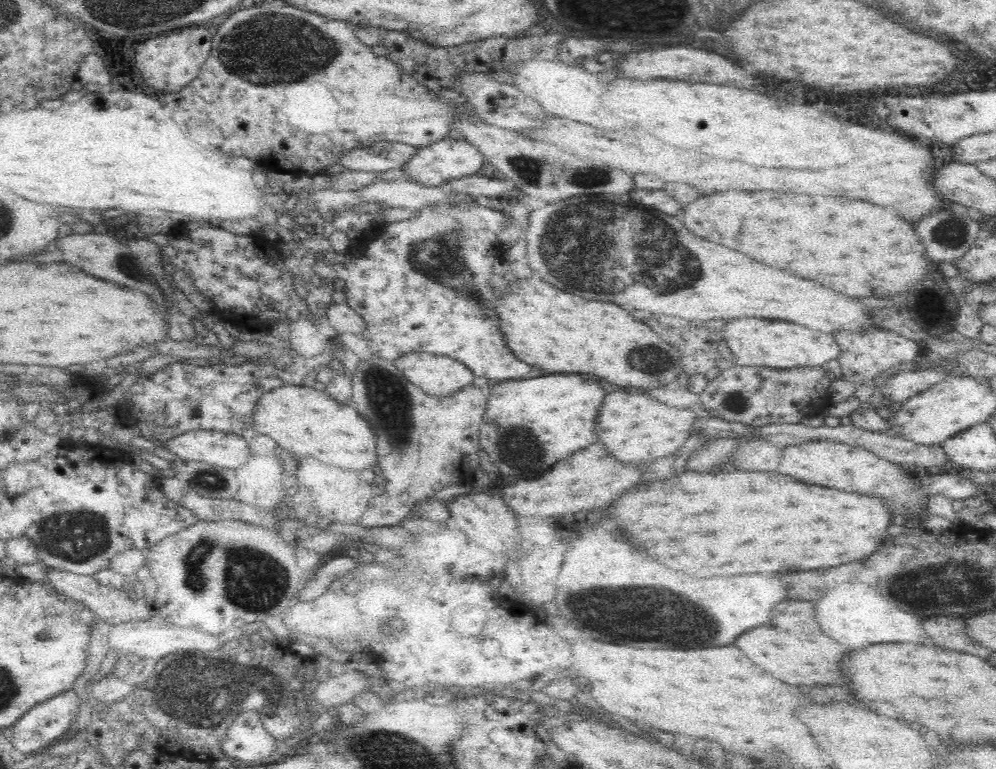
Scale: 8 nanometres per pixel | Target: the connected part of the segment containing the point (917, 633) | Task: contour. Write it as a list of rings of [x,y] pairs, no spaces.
[[[866,583],[842,584],[840,590],[834,590],[818,600],[818,622],[822,630],[842,642],[852,650],[864,650],[876,644],[902,644],[902,642],[918,642],[932,644],[928,632],[924,629],[922,620],[916,620],[915,614],[898,610],[892,602],[882,598],[879,592],[874,592]]]

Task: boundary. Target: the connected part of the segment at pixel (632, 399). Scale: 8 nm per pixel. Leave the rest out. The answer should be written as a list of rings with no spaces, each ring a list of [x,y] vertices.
[[[614,392],[602,408],[598,438],[606,442],[606,446],[622,460],[650,463],[656,458],[674,454],[692,436],[694,424],[701,413],[696,409],[669,406],[646,394]]]

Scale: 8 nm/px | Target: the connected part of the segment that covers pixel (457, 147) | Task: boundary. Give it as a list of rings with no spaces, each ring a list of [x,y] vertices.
[[[445,138],[433,142],[430,146],[420,147],[416,156],[410,162],[406,162],[402,171],[397,174],[409,180],[416,180],[427,187],[441,187],[448,179],[457,179],[471,174],[479,175],[484,160],[479,149],[470,141]]]

